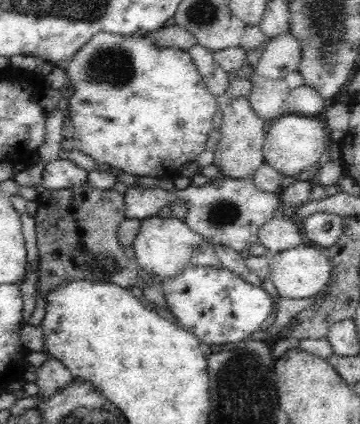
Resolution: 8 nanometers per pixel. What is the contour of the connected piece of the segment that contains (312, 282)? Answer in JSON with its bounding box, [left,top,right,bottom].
[270,241,332,298]

